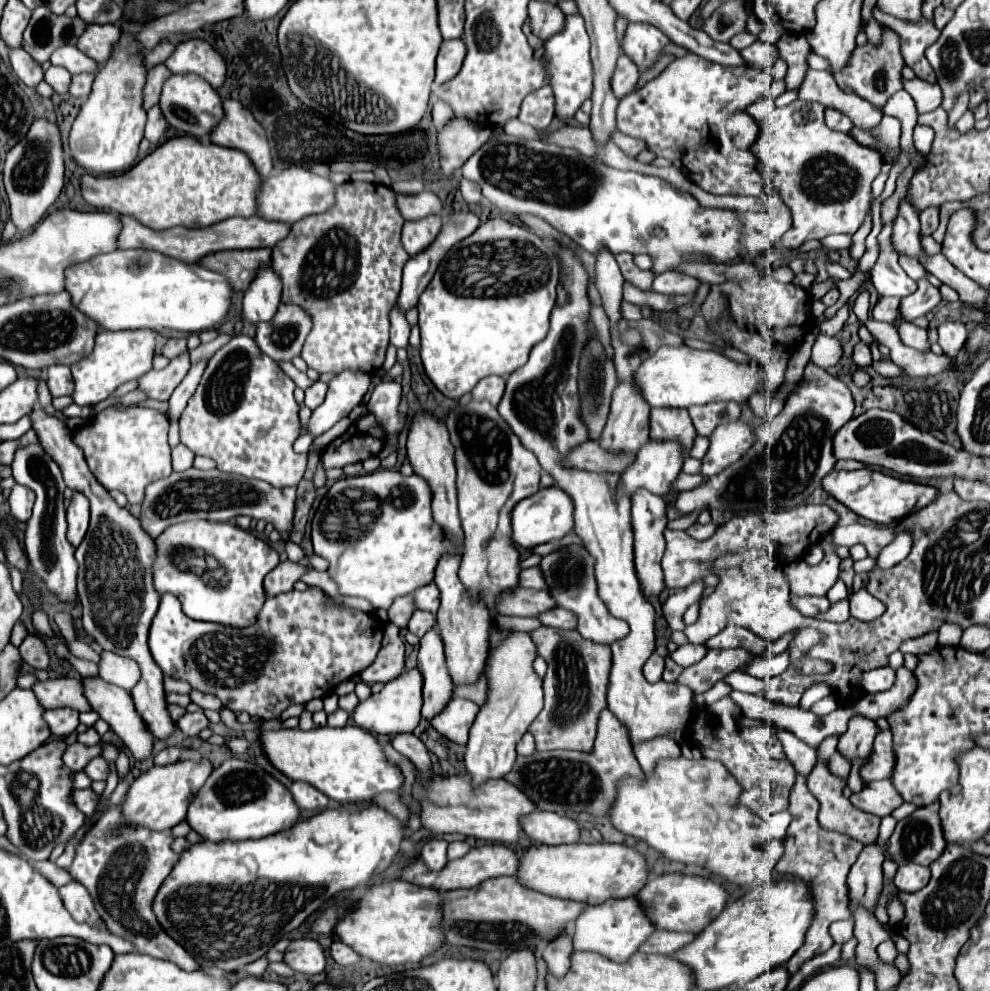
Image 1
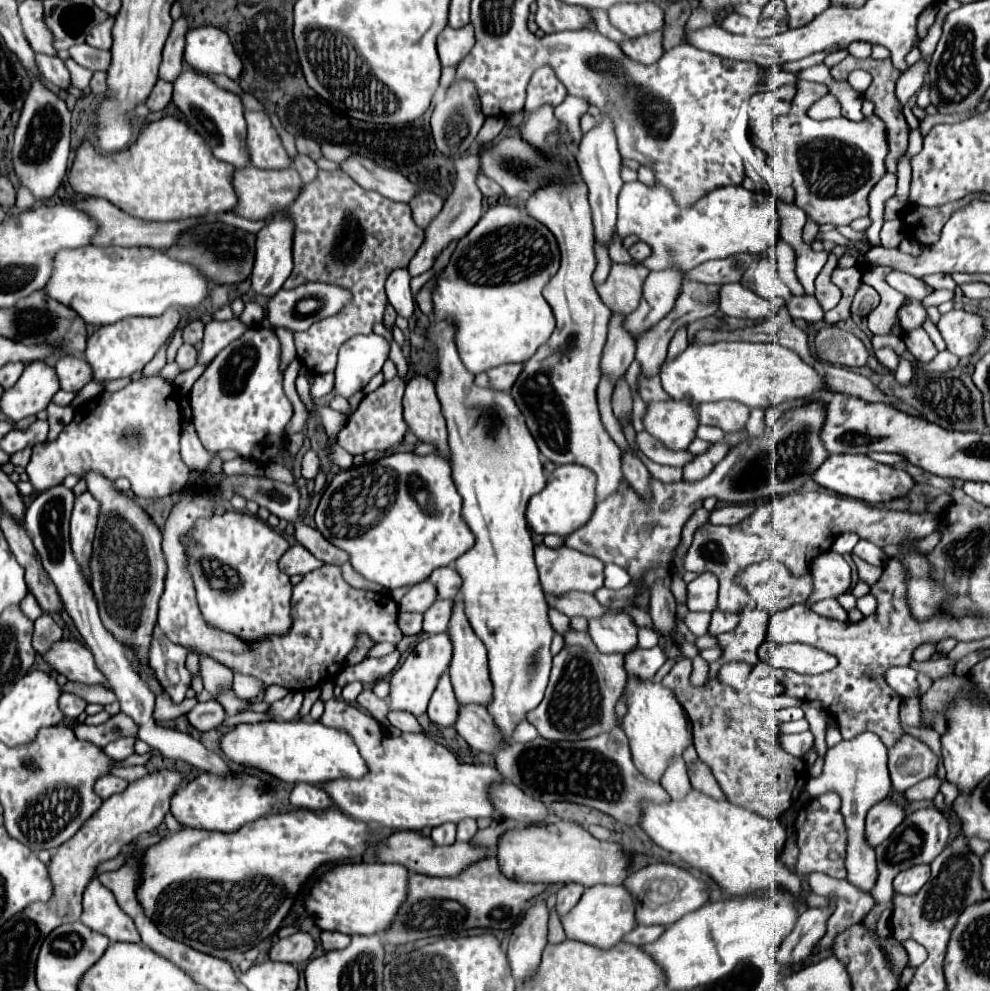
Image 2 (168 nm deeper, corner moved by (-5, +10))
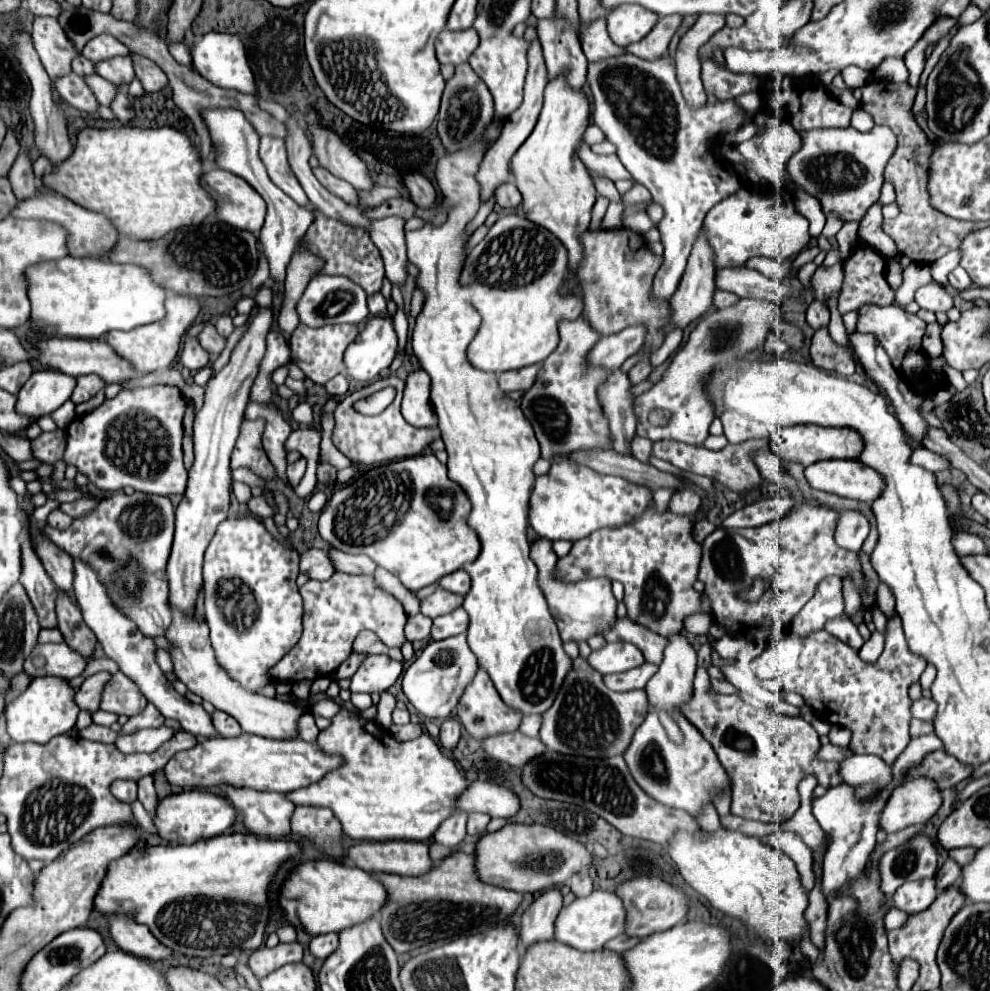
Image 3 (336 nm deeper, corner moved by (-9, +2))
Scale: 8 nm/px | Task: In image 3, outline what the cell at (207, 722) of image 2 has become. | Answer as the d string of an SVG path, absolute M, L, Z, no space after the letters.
M214 711L212 713L212 721L214 721L214 727L216 731L222 735L222 737L238 737L242 733L240 725L234 721L234 717L230 717L228 713L224 711Z

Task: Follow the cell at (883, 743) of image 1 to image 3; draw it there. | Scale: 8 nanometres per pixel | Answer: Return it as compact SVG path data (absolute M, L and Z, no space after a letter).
M934 751L932 755L926 755L924 761L908 773L910 777L906 777L906 781L916 777L932 777L940 789L948 789L968 779L972 771L974 767L966 767L966 763L958 763L958 759L952 759L952 755L946 755L944 751Z

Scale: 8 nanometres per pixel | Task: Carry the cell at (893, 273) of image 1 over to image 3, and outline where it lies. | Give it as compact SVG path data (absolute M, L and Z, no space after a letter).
M936 281L920 287L916 291L916 303L922 307L922 309L928 309L932 313L938 313L938 311L948 311L954 307L954 297L948 293L948 289Z

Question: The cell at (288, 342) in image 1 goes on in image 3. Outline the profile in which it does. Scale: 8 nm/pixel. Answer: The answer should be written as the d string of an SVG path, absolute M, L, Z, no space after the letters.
M316 275L300 297L296 311L300 321L308 327L322 327L326 323L364 323L370 315L366 305L366 291L362 291L358 283L346 279L344 275Z

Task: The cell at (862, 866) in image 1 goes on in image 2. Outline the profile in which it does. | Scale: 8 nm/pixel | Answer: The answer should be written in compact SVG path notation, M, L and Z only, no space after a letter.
M892 801L876 803L866 815L866 843L876 849L902 823L904 809Z

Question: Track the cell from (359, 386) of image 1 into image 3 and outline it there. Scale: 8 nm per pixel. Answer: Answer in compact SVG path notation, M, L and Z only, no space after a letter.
M386 315L366 321L358 337L344 353L346 375L362 383L374 381L382 369L390 367L398 349L398 337L392 319Z

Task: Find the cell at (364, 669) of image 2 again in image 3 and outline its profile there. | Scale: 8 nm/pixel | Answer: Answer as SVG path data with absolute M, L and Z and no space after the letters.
M370 655L354 673L350 691L382 693L396 683L400 673L402 673L402 663L390 659L388 655Z

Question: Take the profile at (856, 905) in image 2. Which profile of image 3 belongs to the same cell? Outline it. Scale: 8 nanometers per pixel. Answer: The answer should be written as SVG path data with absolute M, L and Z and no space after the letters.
M892 907L890 913L888 913L888 919L886 919L886 929L888 929L888 931L890 931L890 929L898 929L898 927L902 927L902 925L906 923L906 919L908 919L908 915L906 915L904 911Z

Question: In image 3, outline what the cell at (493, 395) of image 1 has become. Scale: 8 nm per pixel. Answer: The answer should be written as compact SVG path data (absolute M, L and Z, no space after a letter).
M540 363L500 373L498 375L500 389L504 389L504 391L528 391L528 387L534 385L538 371L540 371Z

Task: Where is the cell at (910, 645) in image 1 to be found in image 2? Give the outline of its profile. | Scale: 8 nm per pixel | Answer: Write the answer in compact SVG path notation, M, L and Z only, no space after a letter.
M922 643L922 647L914 649L914 659L916 661L928 661L932 657L932 653L936 651L936 643Z

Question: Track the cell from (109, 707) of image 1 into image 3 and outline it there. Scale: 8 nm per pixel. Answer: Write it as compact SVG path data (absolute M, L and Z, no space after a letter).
M38 643L24 663L24 671L30 677L56 675L64 679L74 679L84 671L84 667L86 659L82 659L66 643Z

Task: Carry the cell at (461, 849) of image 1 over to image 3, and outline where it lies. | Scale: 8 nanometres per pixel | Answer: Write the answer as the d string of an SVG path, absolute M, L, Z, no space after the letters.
M470 813L468 815L468 835L480 837L486 833L486 825L488 825L490 817L482 815L482 813Z

